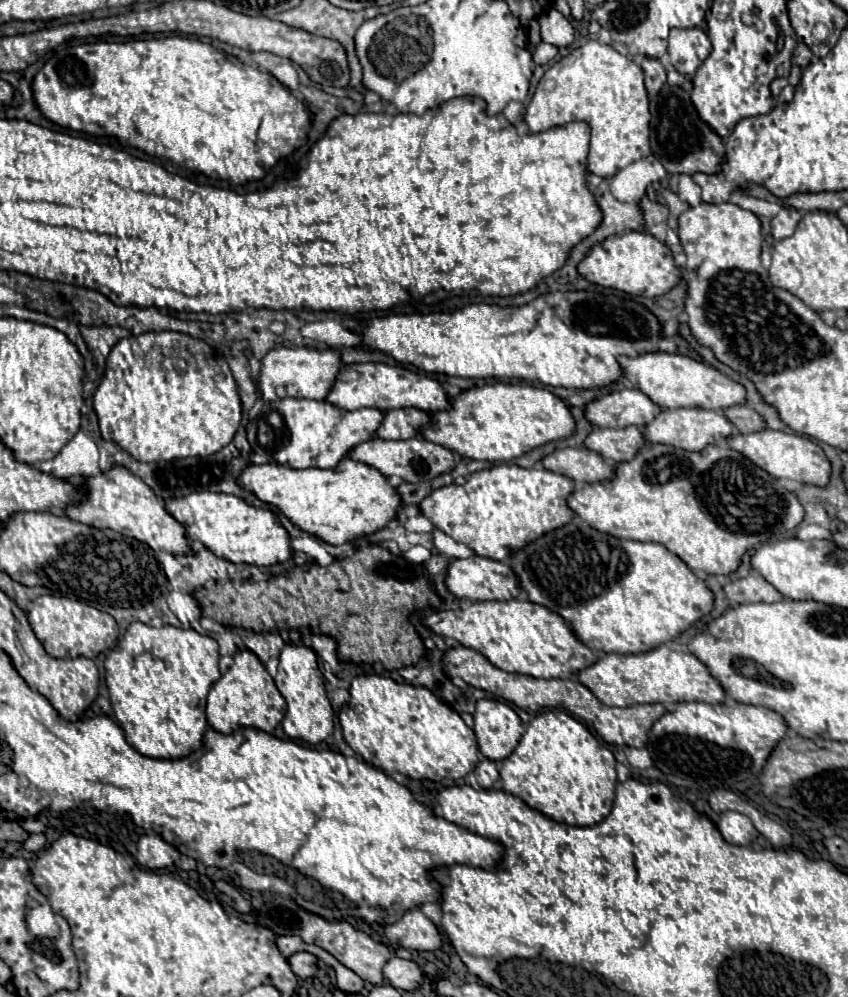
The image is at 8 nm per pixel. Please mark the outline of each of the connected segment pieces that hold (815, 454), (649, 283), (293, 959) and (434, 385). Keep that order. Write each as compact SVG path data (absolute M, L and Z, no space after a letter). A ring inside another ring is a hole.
M762 430L754 434L736 432L728 440L734 450L740 450L740 454L756 462L756 466L760 466L762 470L768 470L768 474L772 474L774 478L790 478L800 484L812 484L812 486L826 486L830 482L832 474L830 460L824 458L824 450L816 442L804 436L776 432L776 430Z
M628 232L616 238L606 238L600 246L594 246L590 250L588 258L580 262L578 270L586 280L594 284L616 288L632 296L646 296L646 298L662 296L682 280L672 250L648 232Z
M296 952L288 958L288 964L292 968L292 972L298 976L298 978L310 978L316 974L318 966L316 966L316 956L310 954L310 952Z
M348 364L340 370L336 384L332 392L326 398L328 402L344 408L344 410L358 410L358 408L380 408L380 410L392 410L392 408L420 408L424 412L438 412L448 410L450 400L444 392L442 384L430 376L412 372L404 366L388 366L388 364Z

